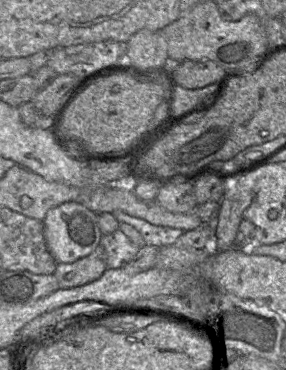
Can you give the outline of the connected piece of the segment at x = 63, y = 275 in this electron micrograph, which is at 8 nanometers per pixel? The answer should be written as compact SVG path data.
M100 244L87 256L72 263L57 263L54 275L61 289L82 286L98 279L106 266L106 253Z

